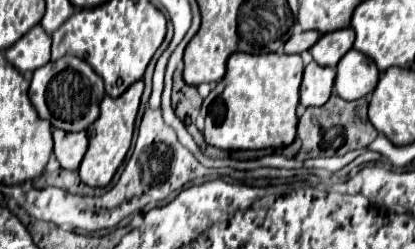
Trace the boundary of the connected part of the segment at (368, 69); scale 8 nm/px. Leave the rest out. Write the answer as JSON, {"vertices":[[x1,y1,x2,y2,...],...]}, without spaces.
{"vertices":[[351,49,337,65,335,91,341,99,355,101,373,93,377,81,379,81,377,65,373,65,373,61,369,61,369,57,365,57,363,53]]}

